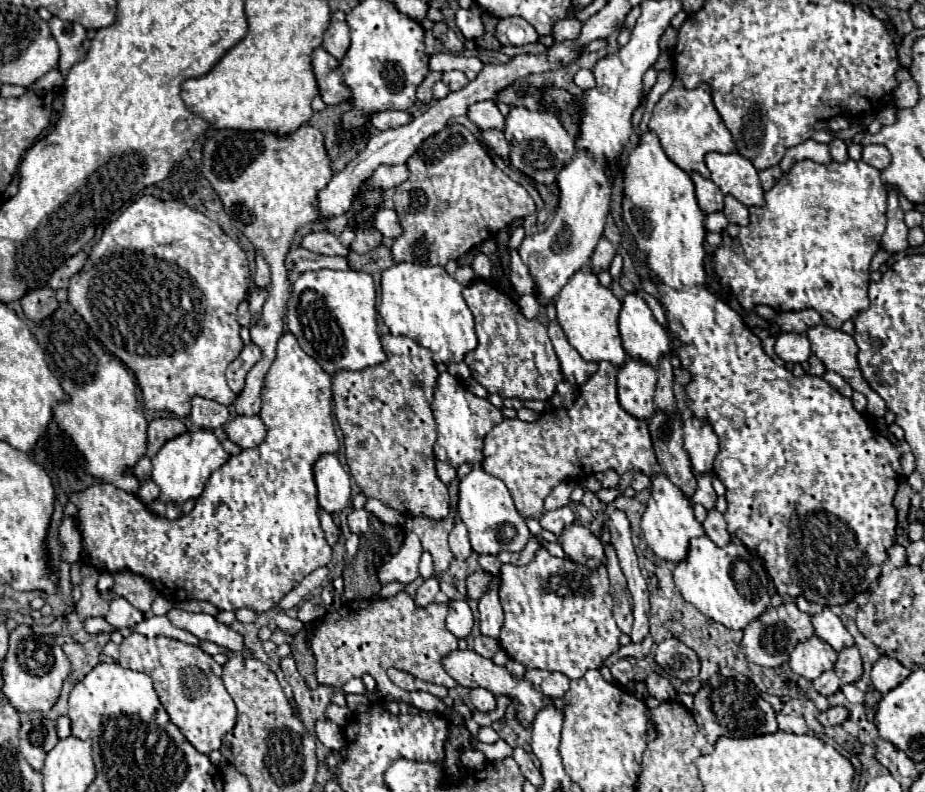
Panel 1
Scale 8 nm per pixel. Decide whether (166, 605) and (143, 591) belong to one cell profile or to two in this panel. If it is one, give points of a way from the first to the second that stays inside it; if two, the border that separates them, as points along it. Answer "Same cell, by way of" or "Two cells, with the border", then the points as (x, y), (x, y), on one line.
Two cells, with the border (144, 614), (152, 609), (152, 604), (154, 603), (154, 600), (158, 597), (158, 595)

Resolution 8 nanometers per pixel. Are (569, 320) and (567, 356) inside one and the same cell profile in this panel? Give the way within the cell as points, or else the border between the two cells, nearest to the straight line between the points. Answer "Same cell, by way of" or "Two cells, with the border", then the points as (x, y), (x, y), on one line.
Two cells, with the border (556, 320), (565, 332), (570, 346), (573, 346), (574, 350), (577, 350), (578, 354), (585, 361), (598, 364)

